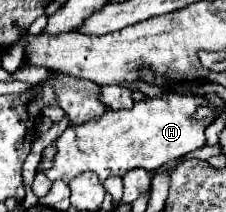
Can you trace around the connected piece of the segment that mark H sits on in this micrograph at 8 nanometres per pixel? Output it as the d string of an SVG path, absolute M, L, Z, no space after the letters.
M168 92L162 98L148 98L136 102L132 110L108 110L100 122L86 122L66 128L56 140L56 154L52 156L52 168L44 174L50 180L64 180L66 184L82 172L96 172L100 182L110 176L124 176L128 170L146 168L158 170L160 166L182 158L184 154L204 146L204 128L208 120L192 120L190 114L196 106L204 104L202 96Z

